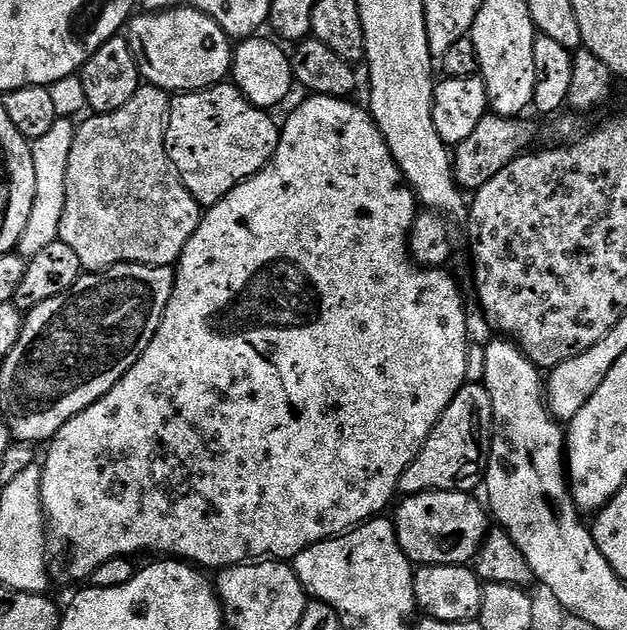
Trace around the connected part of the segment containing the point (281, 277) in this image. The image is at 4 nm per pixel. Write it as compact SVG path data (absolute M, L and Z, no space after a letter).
M310 94L305 98L307 100L286 121L281 121L278 145L270 161L255 176L248 178L240 186L236 186L223 200L216 202L211 208L205 209L196 234L192 234L192 238L188 238L188 246L184 246L182 256L177 262L172 298L168 302L166 313L160 322L160 330L156 330L148 350L144 350L144 354L138 359L136 366L132 366L132 370L128 370L128 374L124 374L124 378L120 378L120 382L116 382L116 386L112 386L112 390L108 394L104 394L104 398L100 398L92 406L88 406L88 410L76 414L68 423L60 426L54 439L49 441L48 447L45 449L45 451L47 450L46 464L41 465L42 504L46 508L48 517L48 548L53 559L54 556L58 559L60 575L67 576L70 580L86 582L96 570L96 566L104 566L104 562L121 556L138 558L141 552L158 552L154 554L162 558L177 558L202 570L207 570L206 568L221 570L237 564L261 562L265 559L279 562L293 561L294 557L299 556L308 546L321 540L331 540L334 536L349 532L350 529L365 524L368 520L381 517L385 513L382 511L389 506L390 499L396 496L398 483L404 470L408 470L408 466L416 458L416 454L420 454L428 434L432 434L436 422L442 417L444 410L448 410L452 398L456 398L462 385L467 383L466 308L462 305L462 292L458 289L457 282L449 276L449 271L441 268L421 268L410 257L410 231L414 225L414 218L420 211L420 205L414 191L406 183L400 166L396 166L396 162L388 150L388 142L384 142L376 122L365 107L357 108L356 105L350 104L354 102L349 99L337 100L331 96Z

